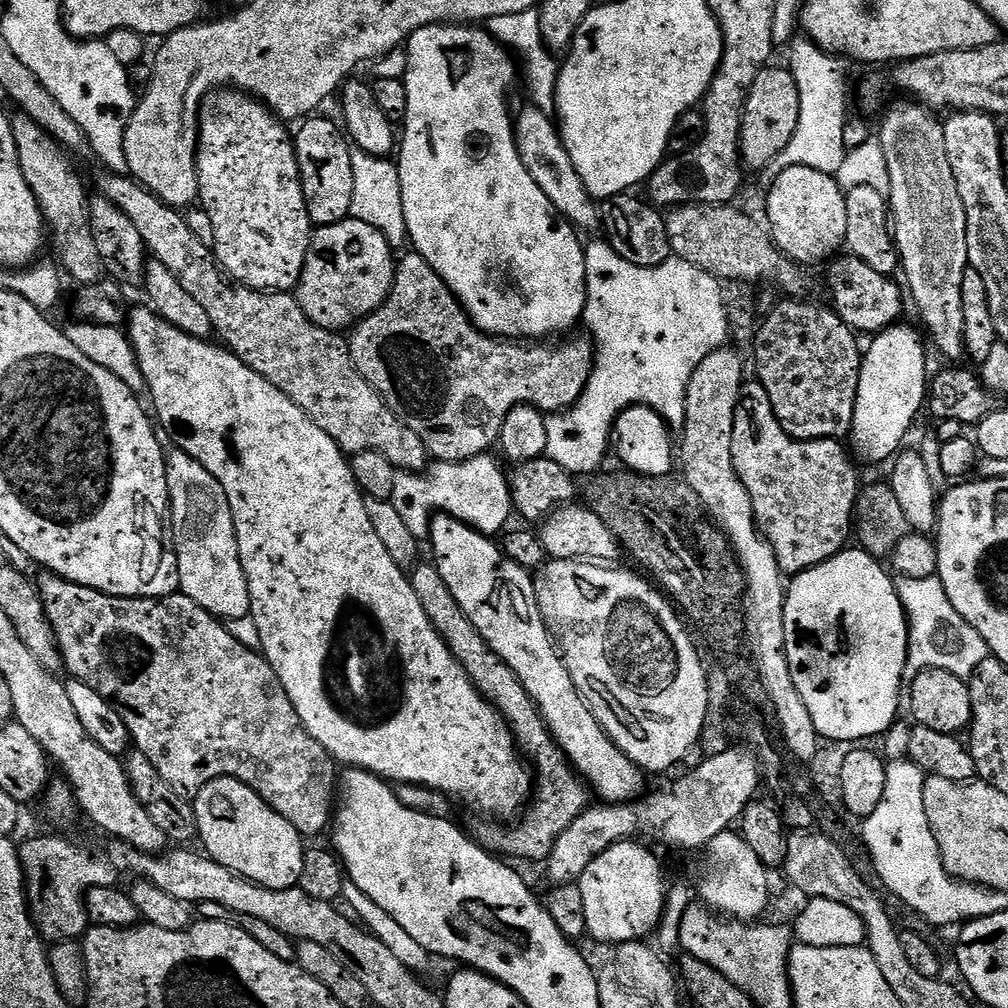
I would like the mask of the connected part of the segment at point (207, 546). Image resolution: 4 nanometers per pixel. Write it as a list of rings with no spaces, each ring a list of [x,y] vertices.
[[[172,450],[166,456],[168,469],[168,504],[172,508],[172,536],[170,544],[176,553],[178,574],[180,575],[179,591],[198,602],[202,610],[221,621],[240,619],[252,611],[250,590],[246,586],[246,574],[242,570],[242,562],[238,554],[238,538],[234,530],[234,518],[230,510],[230,502],[226,498],[226,490],[222,490],[222,482],[206,470],[190,454],[179,450]]]

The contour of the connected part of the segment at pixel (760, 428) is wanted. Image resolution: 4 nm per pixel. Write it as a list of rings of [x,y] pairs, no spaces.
[[[746,382],[740,387],[732,435],[734,470],[750,494],[756,524],[762,535],[768,537],[781,573],[789,577],[810,570],[849,547],[848,535],[852,536],[854,532],[854,513],[862,481],[849,449],[840,444],[843,443],[839,439],[795,440],[776,420],[774,406],[770,406],[763,384]]]

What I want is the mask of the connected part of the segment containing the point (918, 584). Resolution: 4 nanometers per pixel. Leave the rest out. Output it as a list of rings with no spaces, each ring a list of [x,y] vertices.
[[[900,576],[896,580],[896,593],[908,615],[908,661],[900,687],[901,697],[911,697],[913,678],[927,668],[945,668],[955,676],[971,678],[990,653],[982,634],[978,634],[978,630],[974,630],[958,610],[954,610],[954,602],[950,602],[939,576]]]

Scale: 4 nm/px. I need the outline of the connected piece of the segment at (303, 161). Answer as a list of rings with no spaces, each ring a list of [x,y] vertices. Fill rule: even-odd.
[[[308,118],[294,132],[296,157],[300,167],[300,181],[313,225],[336,224],[349,219],[350,202],[354,198],[354,166],[350,141],[341,125],[332,120]]]

